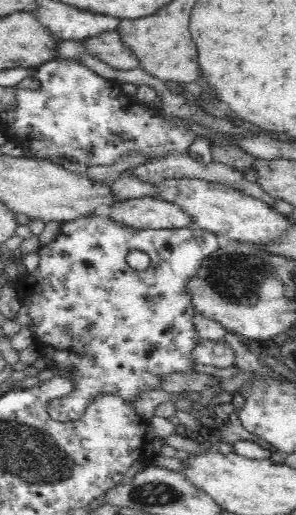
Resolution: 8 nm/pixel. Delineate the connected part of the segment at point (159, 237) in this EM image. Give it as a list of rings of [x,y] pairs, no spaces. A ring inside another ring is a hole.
[[[97,215],[81,216],[75,220],[60,223],[60,235],[56,236],[53,242],[38,250],[41,263],[35,273],[28,274],[28,298],[24,298],[22,302],[22,310],[28,312],[32,318],[32,324],[34,324],[32,330],[35,331],[35,339],[40,354],[51,356],[53,359],[53,366],[50,368],[51,373],[60,371],[61,376],[70,377],[77,384],[77,389],[68,397],[57,398],[47,403],[47,411],[54,420],[61,423],[78,420],[88,406],[88,396],[94,396],[96,392],[114,392],[128,401],[148,388],[159,388],[158,375],[156,374],[180,370],[188,371],[195,364],[194,359],[192,359],[192,348],[196,347],[200,339],[194,323],[192,323],[192,316],[195,312],[189,306],[188,293],[184,290],[188,280],[200,272],[204,260],[207,260],[213,252],[220,248],[217,238],[215,233],[196,229],[192,226],[178,229],[129,231],[128,228],[117,226],[109,218],[100,218]],[[129,250],[130,252],[141,250],[150,256],[151,264],[148,270],[140,273],[130,268],[126,262]]]

